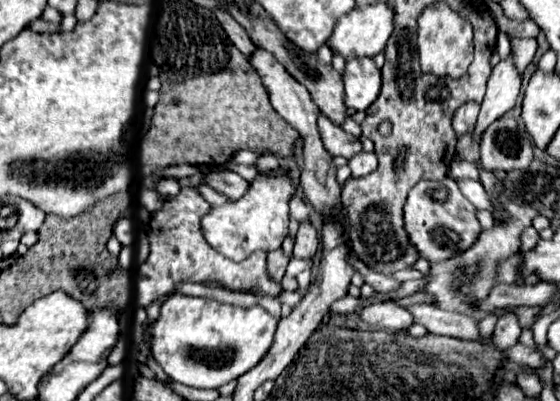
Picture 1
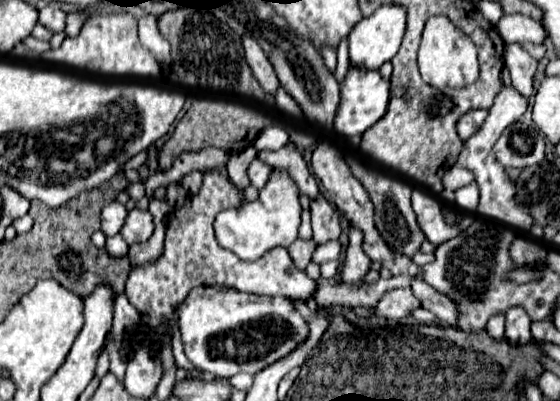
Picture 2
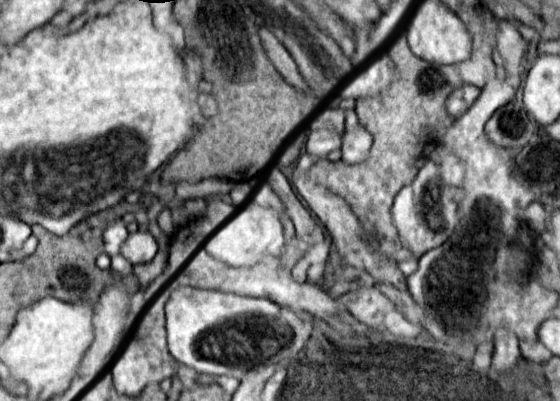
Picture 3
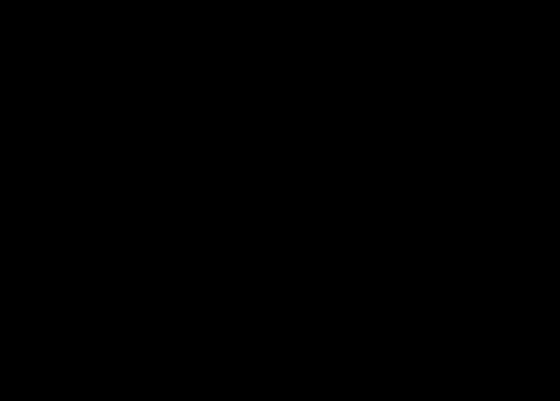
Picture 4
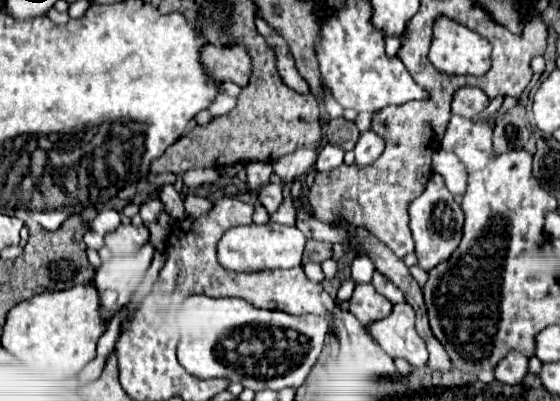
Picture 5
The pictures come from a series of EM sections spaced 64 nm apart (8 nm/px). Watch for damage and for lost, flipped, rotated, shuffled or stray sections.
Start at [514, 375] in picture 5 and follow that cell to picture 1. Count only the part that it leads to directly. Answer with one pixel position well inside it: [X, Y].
[508, 329]

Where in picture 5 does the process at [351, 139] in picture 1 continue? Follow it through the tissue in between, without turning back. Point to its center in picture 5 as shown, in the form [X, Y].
[331, 157]

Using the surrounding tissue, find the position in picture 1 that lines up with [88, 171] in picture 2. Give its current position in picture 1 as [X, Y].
[105, 188]

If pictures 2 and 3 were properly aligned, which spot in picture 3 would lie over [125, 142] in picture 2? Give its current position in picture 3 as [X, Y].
[125, 170]

